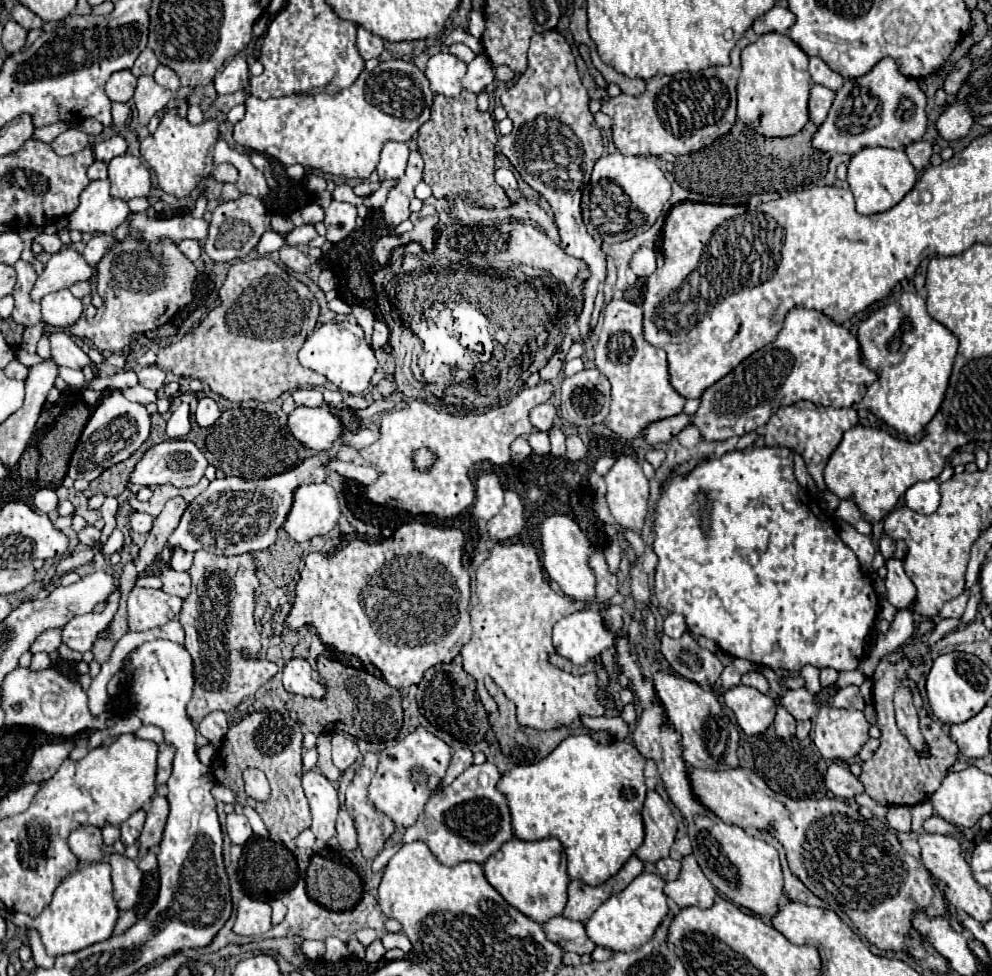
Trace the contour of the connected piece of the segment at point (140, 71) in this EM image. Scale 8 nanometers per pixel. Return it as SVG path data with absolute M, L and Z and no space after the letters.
M145 48L145 50L139 54L139 58L135 60L135 66L133 66L133 70L131 70L131 72L133 72L135 76L153 74L157 66L159 66L159 60L157 60L155 52L153 52L151 48Z

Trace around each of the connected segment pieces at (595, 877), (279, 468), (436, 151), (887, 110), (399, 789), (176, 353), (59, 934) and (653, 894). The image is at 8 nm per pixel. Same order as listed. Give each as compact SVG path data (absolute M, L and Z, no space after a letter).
M569 736L565 738L547 758L531 766L515 766L499 782L499 790L507 796L511 808L513 832L519 840L543 840L555 836L565 846L567 872L589 886L599 886L615 876L621 866L633 856L643 844L643 804L647 786L643 778L645 760L629 742L613 742L607 746L597 744L591 736Z
M251 408L225 410L219 422L207 430L193 422L189 440L195 442L199 450L203 450L203 454L207 454L209 464L223 470L227 476L241 476L249 480L283 474L299 466L307 458L307 452L301 442L295 440L285 426L281 426L277 416Z
M463 90L459 98L435 96L431 118L419 128L417 144L425 160L423 180L433 188L435 198L465 198L479 202L487 186L495 186L495 120L489 112L477 110L477 94Z
M883 58L865 76L859 76L853 82L845 80L829 110L827 122L823 122L813 136L813 146L827 154L857 154L869 146L905 148L925 134L925 106L925 92L921 90L919 80L901 74L897 60Z
M417 728L395 746L385 748L379 756L381 762L369 784L369 798L397 826L413 826L451 762L451 748L431 732Z
M253 258L247 262L241 260L229 268L227 280L219 290L219 298L221 304L213 308L209 316L191 334L157 352L157 366L161 370L185 378L199 378L213 392L233 402L267 402L277 398L285 390L327 384L325 376L303 368L297 360L297 352L303 346L307 334L315 328L319 316L319 302L303 282L299 282L295 276L291 276L285 268L277 266L269 258Z
M93 862L89 866L79 868L73 876L59 884L51 904L47 906L47 910L43 910L39 918L33 919L23 913L12 913L11 921L17 927L31 926L37 930L47 954L55 958L107 940L113 934L117 916L119 908L115 904L111 888L111 866L107 862Z
M655 872L639 874L625 890L613 894L607 902L603 902L599 910L595 910L595 914L587 920L585 926L589 938L597 946L607 946L615 952L633 952L639 946L643 946L643 942L651 940L657 926L663 922L663 918L669 912L667 896L663 888L665 888L665 880L659 874Z

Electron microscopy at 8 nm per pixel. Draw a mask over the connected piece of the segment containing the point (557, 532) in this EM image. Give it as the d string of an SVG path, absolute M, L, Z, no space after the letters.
M553 514L541 520L539 532L543 546L543 568L549 578L555 580L567 596L575 600L591 600L595 596L595 578L587 566L587 558L593 554L593 548L581 528L569 516Z

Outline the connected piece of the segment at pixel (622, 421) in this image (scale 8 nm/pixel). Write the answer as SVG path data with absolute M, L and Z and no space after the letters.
M611 300L605 308L603 328L595 348L595 366L611 382L611 412L605 418L605 426L619 438L633 440L659 420L677 416L683 412L685 396L681 396L669 376L667 354L651 346L643 336L643 308L627 300Z

